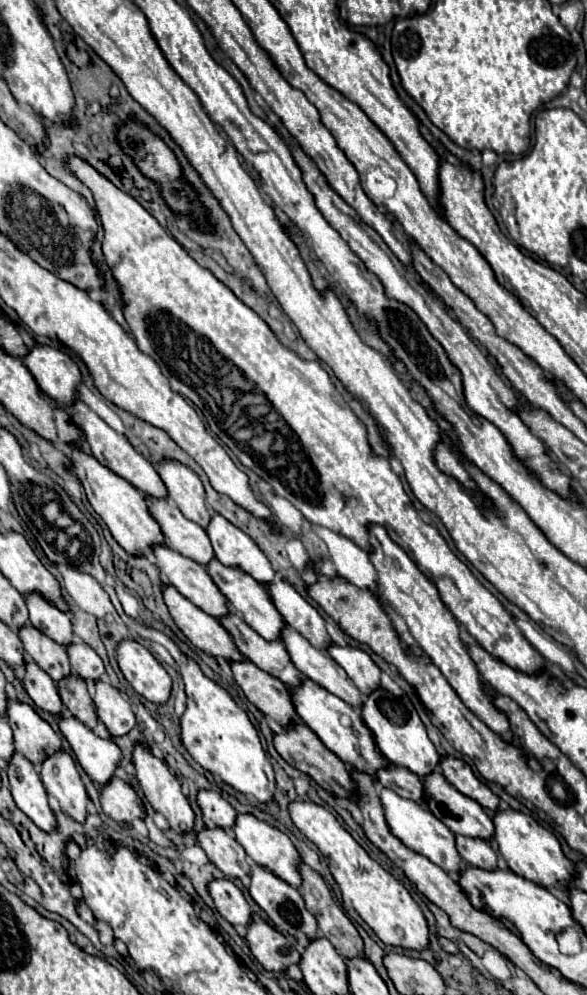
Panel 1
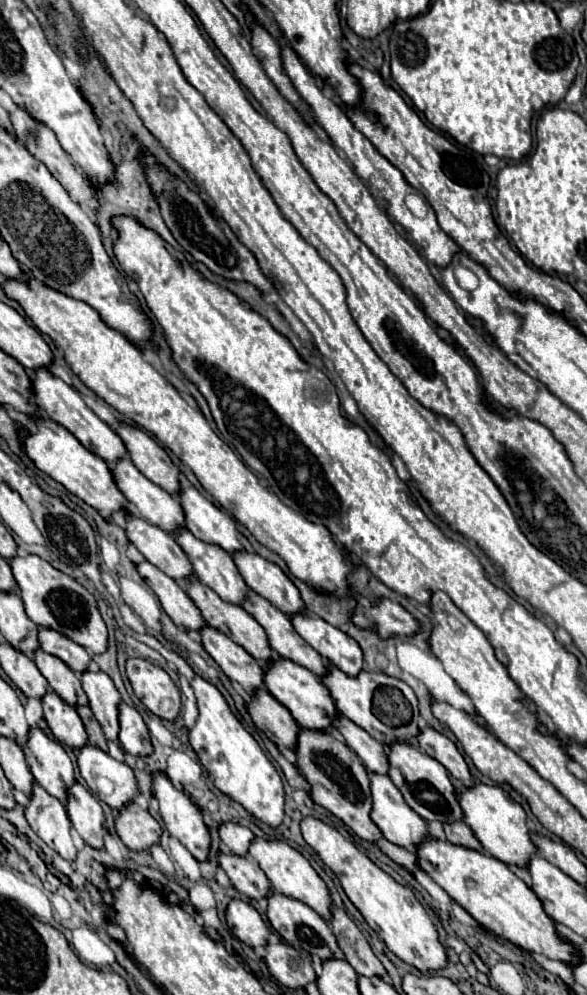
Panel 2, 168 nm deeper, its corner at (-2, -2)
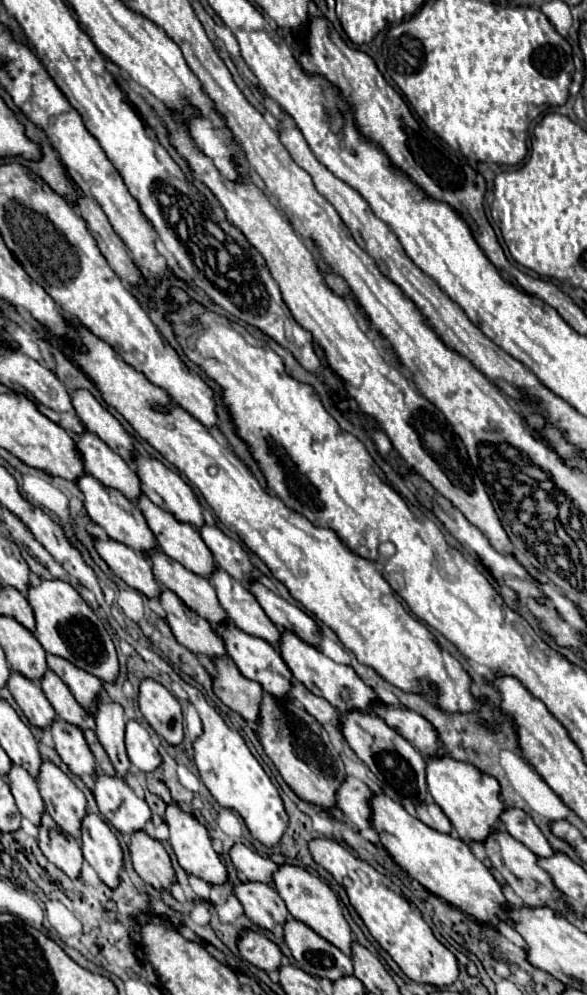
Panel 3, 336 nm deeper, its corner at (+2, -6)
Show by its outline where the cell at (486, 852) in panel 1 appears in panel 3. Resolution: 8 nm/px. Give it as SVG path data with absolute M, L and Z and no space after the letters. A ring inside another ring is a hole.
M421 804L421 806L417 806L417 814L423 824L427 824L429 828L435 828L437 832L449 834L453 828L449 818L443 814L443 810L437 804Z

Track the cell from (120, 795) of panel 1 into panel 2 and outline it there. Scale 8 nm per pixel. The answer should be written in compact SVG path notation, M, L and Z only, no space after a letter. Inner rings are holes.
M135 802L127 804L119 812L115 826L123 844L133 852L149 852L151 846L159 844L161 838L159 822L149 812L141 810Z

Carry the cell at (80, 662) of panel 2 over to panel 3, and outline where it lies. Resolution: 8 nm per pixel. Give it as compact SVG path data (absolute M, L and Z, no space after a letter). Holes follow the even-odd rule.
M49 654L47 656L47 664L69 686L69 690L73 692L77 702L83 708L87 708L89 712L93 712L93 704L95 704L95 700L99 700L101 680L97 676L91 676L89 672L77 668L69 660L63 660L61 656Z

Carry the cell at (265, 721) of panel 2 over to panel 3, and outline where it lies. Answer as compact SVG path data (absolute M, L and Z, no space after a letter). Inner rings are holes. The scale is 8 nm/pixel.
M219 658L213 664L219 672L213 680L215 696L241 718L257 724L263 700L261 684L255 680L247 680L229 658Z

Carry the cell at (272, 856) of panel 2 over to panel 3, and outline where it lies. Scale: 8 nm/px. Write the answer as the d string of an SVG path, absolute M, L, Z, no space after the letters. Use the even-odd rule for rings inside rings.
M281 864L277 868L277 872L273 874L273 884L277 894L283 898L289 914L301 922L305 922L309 928L313 928L319 936L323 936L325 940L329 940L331 944L335 944L339 950L343 950L347 956L351 954L349 946L351 946L351 930L347 920L343 918L339 900L335 898L335 894L331 892L331 888L321 882L317 876L313 876L311 872L307 872L301 866L293 866L293 864Z

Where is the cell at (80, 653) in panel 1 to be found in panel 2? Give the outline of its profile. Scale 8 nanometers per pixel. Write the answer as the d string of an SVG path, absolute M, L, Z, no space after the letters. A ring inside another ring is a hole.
M83 672L81 674L83 690L89 698L89 706L101 724L107 740L117 742L119 738L119 702L121 694L117 692L113 680L105 672Z

